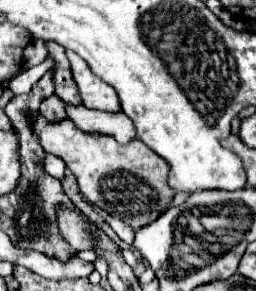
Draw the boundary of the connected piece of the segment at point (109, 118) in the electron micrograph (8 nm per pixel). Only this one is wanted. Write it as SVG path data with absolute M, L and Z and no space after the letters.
M66 103L66 113L68 119L80 129L88 133L102 133L102 135L112 135L118 143L128 143L136 137L134 125L130 119L118 111L96 111L96 109L86 109L84 105L72 105Z

